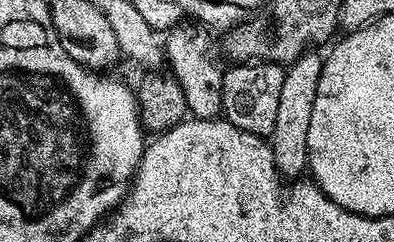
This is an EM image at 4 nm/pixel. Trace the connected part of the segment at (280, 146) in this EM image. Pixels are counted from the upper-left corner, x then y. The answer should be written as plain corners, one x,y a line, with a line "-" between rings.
310,51
295,59
285,69
283,88
279,90
279,107
275,111
275,127
267,138
273,148
277,172
285,179
297,179
308,170
307,130
311,127
311,111
315,111
315,91
319,91
322,54

